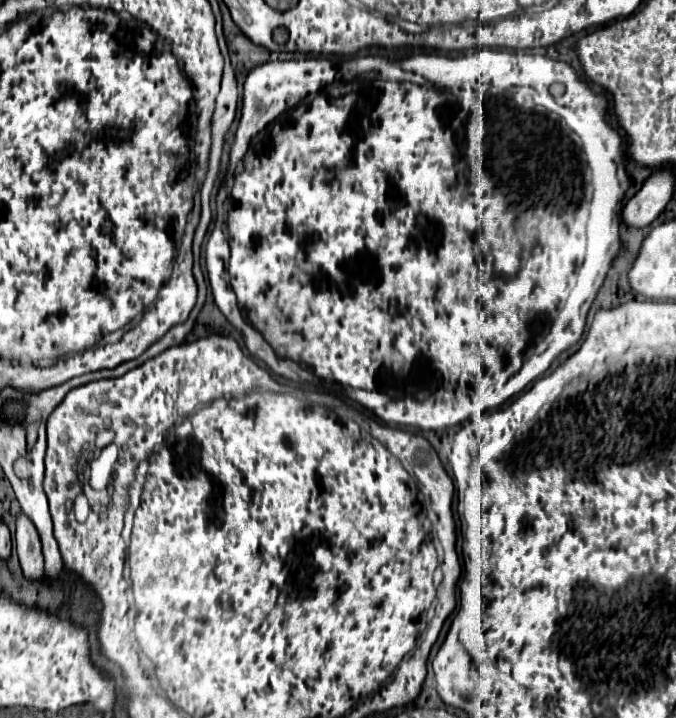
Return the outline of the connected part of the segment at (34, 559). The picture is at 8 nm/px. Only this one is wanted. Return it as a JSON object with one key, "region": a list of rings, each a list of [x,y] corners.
{"region":[[[22,511],[16,515],[16,549],[24,575],[28,579],[40,579],[44,575],[40,537],[34,529],[34,523]]]}

